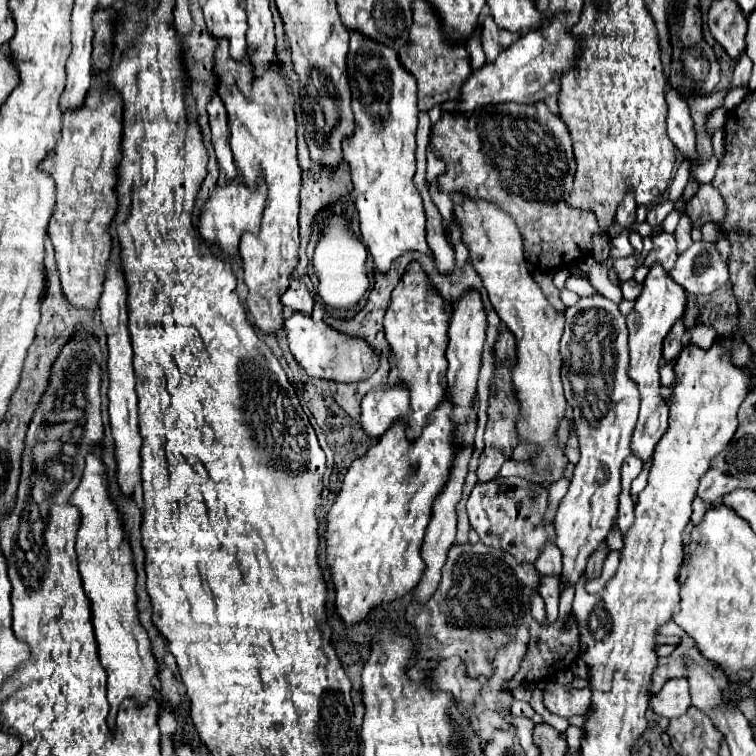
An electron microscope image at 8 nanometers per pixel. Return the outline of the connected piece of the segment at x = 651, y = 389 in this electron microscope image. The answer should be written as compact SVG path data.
M654 265L644 281L642 293L636 299L634 309L628 313L628 331L630 331L630 369L628 375L632 381L636 381L638 391L640 391L640 413L638 413L638 423L634 427L632 435L632 455L638 455L642 463L646 463L660 437L664 435L664 429L668 427L668 405L660 397L660 359L662 359L662 341L666 333L672 329L672 325L684 315L684 305L686 305L686 293L680 285L676 285L670 275L660 267Z

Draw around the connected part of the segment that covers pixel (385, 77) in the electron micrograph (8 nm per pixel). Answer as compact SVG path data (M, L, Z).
M350 33L350 51L348 51L348 77L352 87L352 111L356 119L356 131L348 137L344 147L344 161L352 169L352 197L360 215L360 233L368 253L374 259L374 267L380 273L386 273L394 259L402 257L410 251L420 251L432 255L430 247L424 239L424 205L422 197L414 185L416 173L416 125L418 125L418 109L416 109L416 79L400 65L396 51L386 45L368 39L360 33Z

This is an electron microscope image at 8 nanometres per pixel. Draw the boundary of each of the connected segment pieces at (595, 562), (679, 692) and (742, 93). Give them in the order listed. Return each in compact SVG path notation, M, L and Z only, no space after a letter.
M602 543L602 545L590 555L590 559L588 559L588 579L594 579L594 577L600 575L600 571L602 571L602 563L604 563L606 555L608 555L606 543Z
M670 679L656 695L650 697L650 709L666 719L684 715L688 707L690 707L690 691L686 679Z
M742 87L742 89L730 89L728 95L726 95L726 101L724 101L724 107L726 107L728 111L736 109L736 105L740 105L740 101L742 101L746 95L748 95L748 89L746 89L746 87Z

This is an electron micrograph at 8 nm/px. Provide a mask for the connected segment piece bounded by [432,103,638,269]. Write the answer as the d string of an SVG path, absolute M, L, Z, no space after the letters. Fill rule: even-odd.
M502 103L496 105L496 109L486 107L486 113L482 111L476 115L464 117L464 115L450 115L444 113L442 119L432 127L432 149L436 155L442 155L446 163L446 173L440 175L440 191L452 193L452 191L466 191L472 199L486 199L506 213L510 213L522 233L524 239L524 257L532 261L538 267L544 269L560 269L562 265L570 265L572 261L582 261L586 255L592 253L592 237L616 237L622 233L622 229L630 227L636 221L636 199L632 193L624 197L624 205L620 205L620 223L614 223L610 229L600 229L594 213L588 210L570 209L566 205L568 195L572 193L574 173L576 173L576 161L572 153L572 141L568 133L568 125L556 115L550 113L544 103L532 103L532 105L518 105L518 103Z

